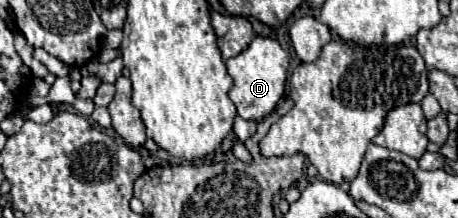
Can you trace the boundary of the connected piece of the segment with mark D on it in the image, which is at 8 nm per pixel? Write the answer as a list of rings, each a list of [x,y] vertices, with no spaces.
[[[255,37],[245,51],[241,51],[237,57],[231,57],[227,61],[227,71],[233,77],[233,89],[229,91],[229,99],[235,103],[239,117],[251,121],[261,121],[263,117],[267,117],[285,93],[287,69],[289,57],[281,49],[277,39],[271,37]]]

